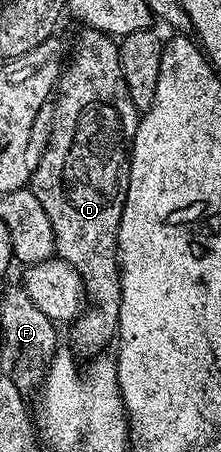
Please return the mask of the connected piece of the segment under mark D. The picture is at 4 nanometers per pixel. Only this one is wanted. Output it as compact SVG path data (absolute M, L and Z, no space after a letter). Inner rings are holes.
M85 28L82 29L82 31L82 34L74 40L73 46L71 42L71 49L67 54L67 61L64 63L55 85L55 101L52 103L52 106L54 105L53 123L49 126L49 143L46 144L45 151L41 154L41 159L39 159L38 162L36 159L35 165L32 167L31 189L33 195L39 200L39 204L43 204L43 212L47 212L47 220L51 220L53 249L56 257L61 258L67 264L71 264L71 268L80 276L81 282L85 286L85 296L88 302L68 327L68 330L70 329L70 343L68 342L68 345L72 347L78 355L97 356L104 351L101 349L103 349L108 342L110 345L110 343L114 341L117 332L119 300L121 299L121 270L117 267L117 229L119 228L119 220L123 216L125 197L129 191L129 151L133 149L133 137L137 131L139 111L135 108L135 104L131 104L131 96L127 92L127 80L123 80L123 68L121 67L119 52L117 51L118 43L114 41L110 35L101 34L98 30Z

